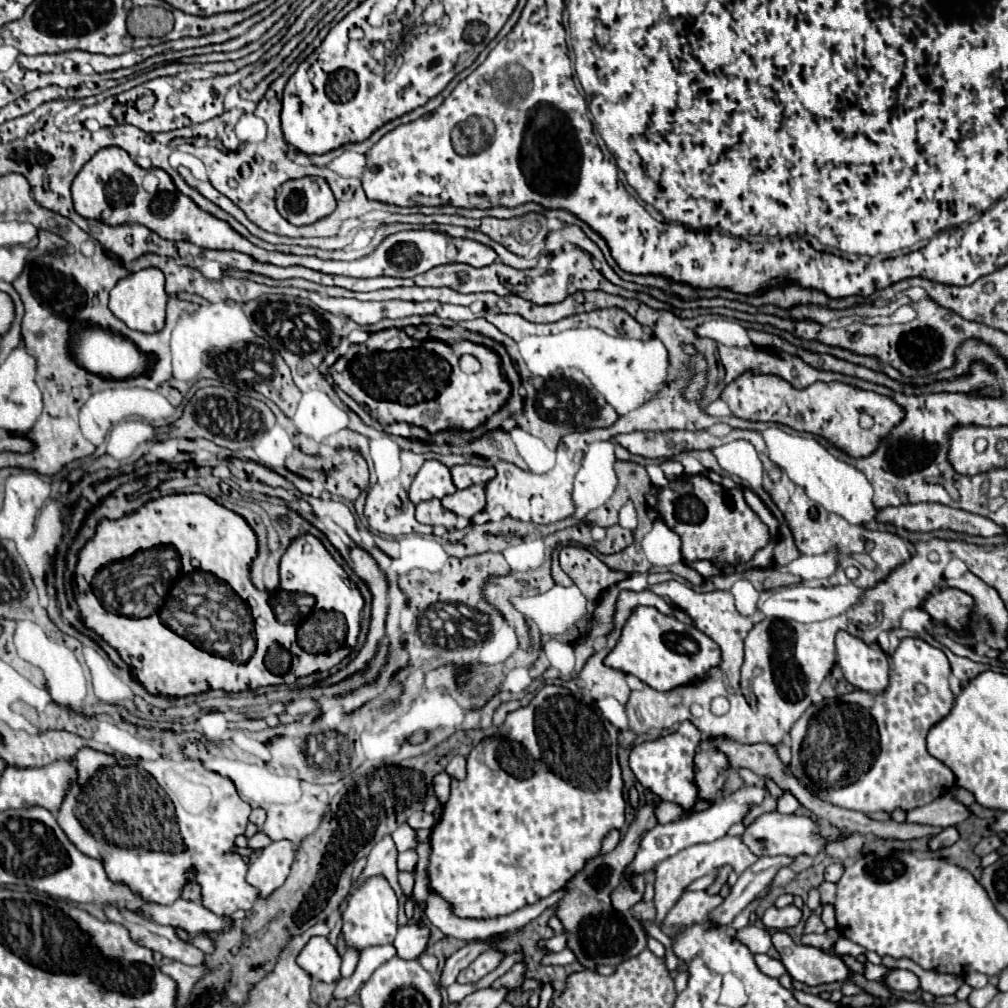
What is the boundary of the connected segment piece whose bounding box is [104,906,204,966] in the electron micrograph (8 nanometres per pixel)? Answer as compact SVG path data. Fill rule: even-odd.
M104 906L104 912L106 912L108 920L126 926L138 944L142 944L154 952L162 952L166 958L178 960L188 966L204 964L204 952L198 950L194 944L180 940L178 934L174 932L174 928L156 924L144 916L138 916L130 910L120 910L116 906Z

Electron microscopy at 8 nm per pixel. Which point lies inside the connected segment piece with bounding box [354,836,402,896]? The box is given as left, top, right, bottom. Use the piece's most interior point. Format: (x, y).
(382, 860)

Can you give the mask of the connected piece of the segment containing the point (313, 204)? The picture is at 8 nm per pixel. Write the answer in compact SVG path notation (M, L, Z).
M298 178L282 184L276 196L278 212L294 226L308 226L336 208L334 194L322 178Z

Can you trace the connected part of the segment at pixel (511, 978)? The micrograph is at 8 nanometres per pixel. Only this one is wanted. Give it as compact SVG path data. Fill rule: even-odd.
M526 960L516 962L516 964L506 972L506 974L502 974L502 976L492 984L492 988L506 988L508 992L514 992L516 988L522 986L524 976L526 976L526 970L528 970Z

